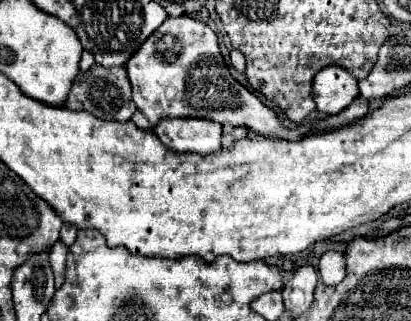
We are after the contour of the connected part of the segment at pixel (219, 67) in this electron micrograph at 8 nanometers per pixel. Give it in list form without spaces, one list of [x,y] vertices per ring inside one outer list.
[[[192,16],[166,18],[162,26],[146,40],[146,44],[142,44],[142,48],[132,56],[126,70],[132,84],[132,100],[152,126],[164,118],[204,118],[218,124],[244,126],[264,138],[290,142],[299,141],[309,131],[328,131],[350,124],[364,117],[370,106],[369,102],[356,99],[338,115],[293,130],[284,128],[274,108],[266,106],[248,88],[234,80],[222,58],[218,36],[204,20]]]

